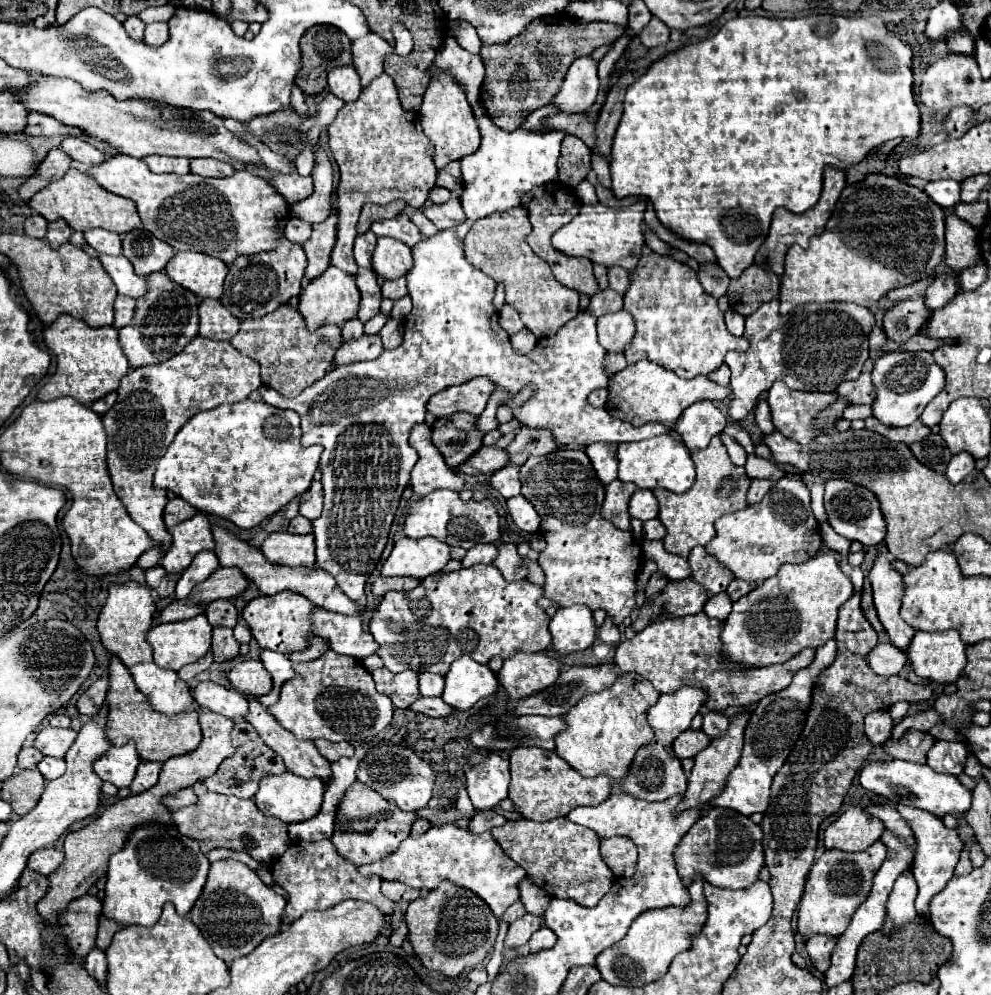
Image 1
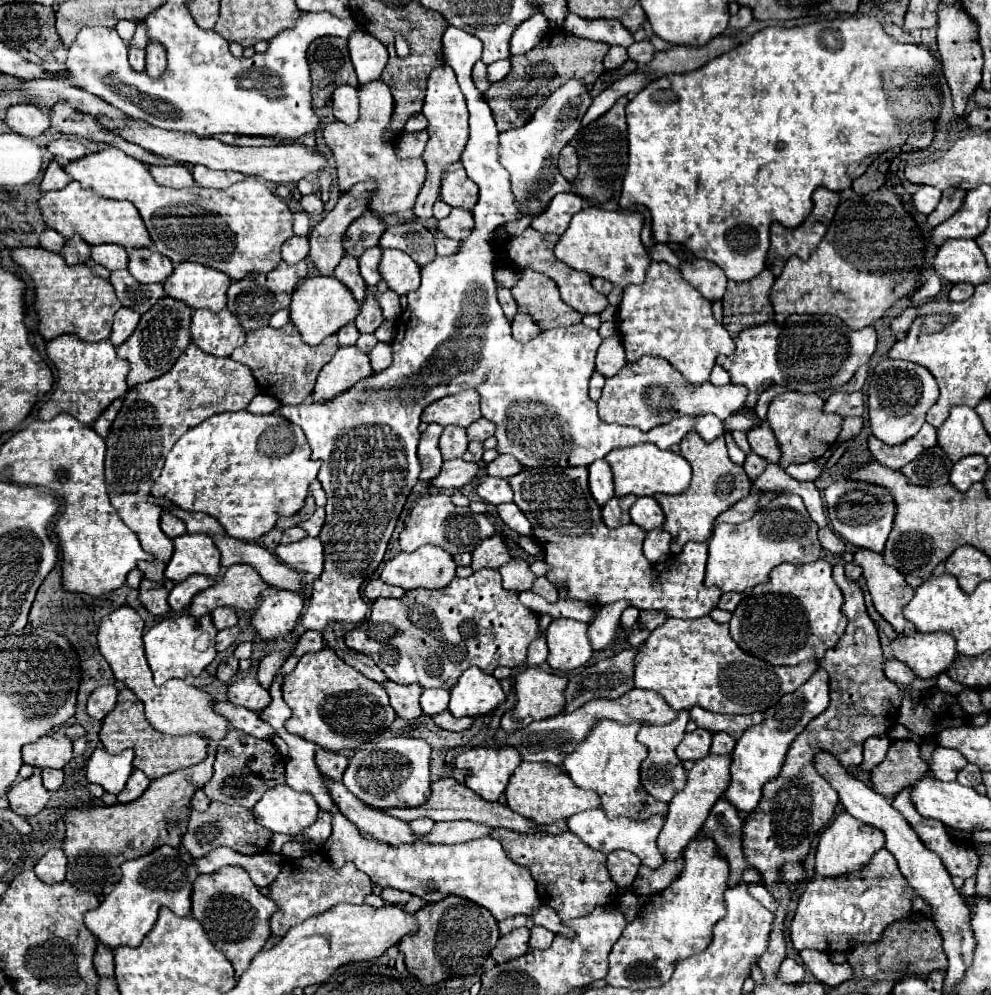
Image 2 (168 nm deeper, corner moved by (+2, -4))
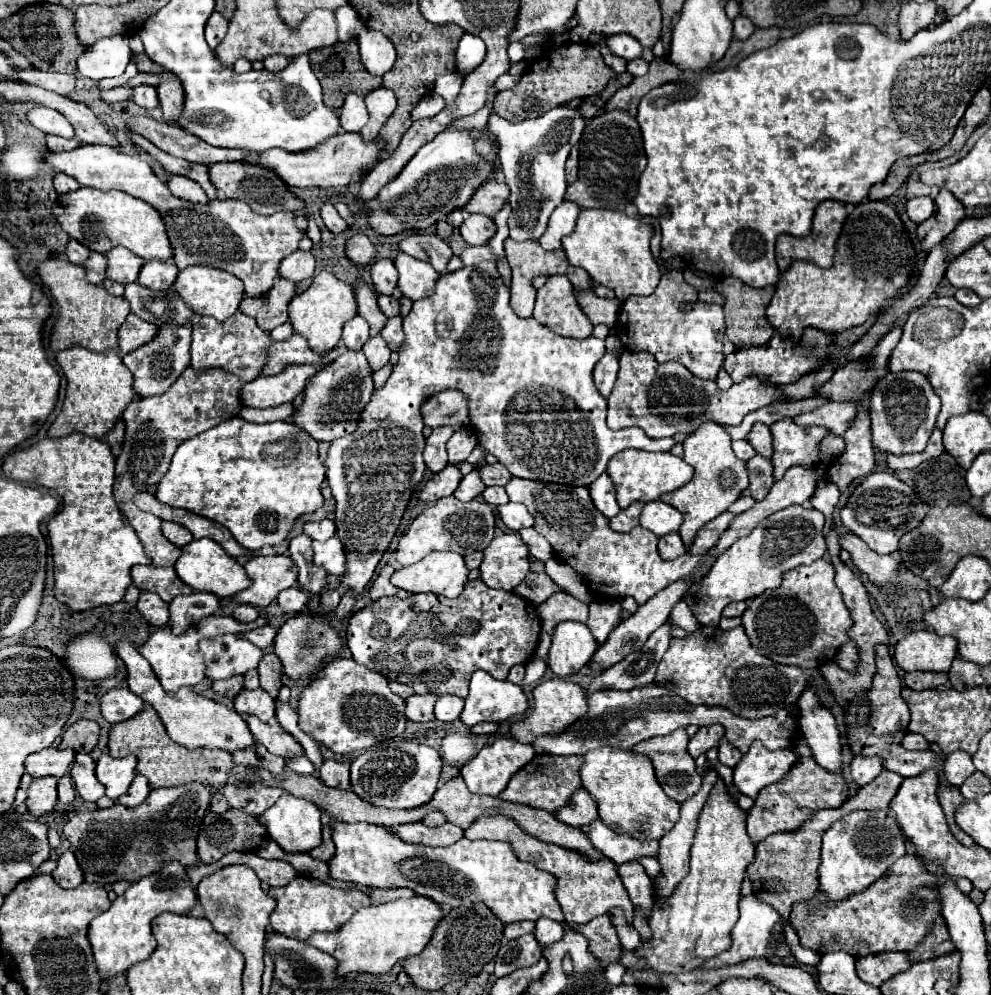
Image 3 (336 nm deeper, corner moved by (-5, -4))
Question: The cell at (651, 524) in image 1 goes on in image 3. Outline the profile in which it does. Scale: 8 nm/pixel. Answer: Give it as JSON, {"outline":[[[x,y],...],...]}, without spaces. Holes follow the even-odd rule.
{"outline":[[[670,532],[670,534],[662,536],[660,542],[658,542],[658,552],[660,552],[660,556],[664,560],[674,560],[674,558],[682,556],[686,552],[686,548],[682,544],[680,534],[678,532]]]}

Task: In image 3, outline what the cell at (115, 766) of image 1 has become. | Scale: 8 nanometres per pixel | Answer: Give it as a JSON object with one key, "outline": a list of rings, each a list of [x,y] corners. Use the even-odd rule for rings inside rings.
{"outline":[[[108,752],[100,756],[96,762],[96,778],[106,786],[106,796],[118,800],[128,786],[132,784],[136,774],[136,756],[112,758]]]}

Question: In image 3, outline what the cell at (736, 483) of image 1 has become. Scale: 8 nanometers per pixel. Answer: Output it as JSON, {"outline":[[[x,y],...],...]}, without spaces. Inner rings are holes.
{"outline":[[[706,422],[700,424],[686,440],[684,440],[684,460],[694,466],[694,478],[684,484],[682,488],[670,492],[670,494],[662,494],[660,498],[674,506],[678,512],[682,512],[684,522],[680,526],[680,536],[686,548],[692,546],[692,542],[696,540],[698,530],[714,520],[718,514],[726,512],[738,498],[740,494],[748,488],[748,470],[746,470],[746,462],[736,458],[736,454],[732,452],[730,446],[730,436],[724,432],[724,428],[716,422]]]}

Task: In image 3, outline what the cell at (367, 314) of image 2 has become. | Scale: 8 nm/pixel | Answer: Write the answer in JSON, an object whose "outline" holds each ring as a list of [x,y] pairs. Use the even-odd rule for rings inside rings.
{"outline":[[[388,318],[384,324],[384,330],[380,332],[380,336],[388,342],[388,346],[392,350],[398,350],[402,340],[404,340],[404,332],[402,332],[402,318]]]}

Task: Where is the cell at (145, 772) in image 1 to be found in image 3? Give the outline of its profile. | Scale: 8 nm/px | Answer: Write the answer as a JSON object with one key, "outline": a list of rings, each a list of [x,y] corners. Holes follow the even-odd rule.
{"outline":[[[136,774],[136,778],[134,778],[132,786],[128,788],[128,792],[126,792],[124,796],[120,796],[120,798],[118,798],[118,802],[120,802],[122,806],[134,808],[134,806],[138,806],[140,802],[144,802],[148,794],[150,794],[148,780],[146,780],[142,774]]]}

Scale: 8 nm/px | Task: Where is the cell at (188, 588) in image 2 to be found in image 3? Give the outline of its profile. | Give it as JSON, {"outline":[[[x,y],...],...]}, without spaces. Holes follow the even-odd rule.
{"outline":[[[192,592],[188,596],[176,596],[170,602],[170,622],[174,634],[182,634],[190,624],[198,622],[204,616],[216,614],[220,602],[218,596],[210,592]]]}

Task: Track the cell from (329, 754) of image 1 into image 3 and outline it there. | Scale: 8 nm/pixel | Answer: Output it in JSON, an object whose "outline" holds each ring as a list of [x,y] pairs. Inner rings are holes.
{"outline":[[[324,760],[324,764],[318,770],[318,778],[326,786],[350,790],[350,764],[348,762],[336,762],[336,760]]]}

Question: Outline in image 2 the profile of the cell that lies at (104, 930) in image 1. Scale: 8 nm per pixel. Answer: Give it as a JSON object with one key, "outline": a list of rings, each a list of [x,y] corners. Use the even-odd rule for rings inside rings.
{"outline":[[[97,946],[97,952],[95,952],[95,970],[99,976],[103,978],[113,978],[115,976],[115,970],[113,970],[113,952],[105,946]]]}

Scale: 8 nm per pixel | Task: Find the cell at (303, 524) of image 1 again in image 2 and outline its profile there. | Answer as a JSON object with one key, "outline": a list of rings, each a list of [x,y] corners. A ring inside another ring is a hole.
{"outline":[[[293,526],[293,528],[289,528],[289,530],[285,530],[285,532],[283,532],[281,544],[291,544],[291,542],[297,542],[297,540],[303,540],[305,536],[307,536],[307,534],[305,534],[305,530],[303,530],[303,528]]]}

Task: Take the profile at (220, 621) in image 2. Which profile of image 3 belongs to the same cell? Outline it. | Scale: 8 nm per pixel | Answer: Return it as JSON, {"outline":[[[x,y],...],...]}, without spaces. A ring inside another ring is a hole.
{"outline":[[[240,604],[240,606],[236,606],[236,608],[234,608],[232,616],[234,616],[238,622],[244,622],[244,624],[248,624],[248,622],[254,622],[254,620],[258,618],[258,610],[256,610],[254,606]]]}

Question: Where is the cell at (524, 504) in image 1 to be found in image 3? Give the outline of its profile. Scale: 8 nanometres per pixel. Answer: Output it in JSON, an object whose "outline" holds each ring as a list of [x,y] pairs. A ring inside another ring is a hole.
{"outline":[[[504,504],[504,506],[498,506],[498,512],[500,512],[500,518],[502,522],[510,528],[510,530],[522,530],[522,528],[530,528],[534,524],[534,518],[530,516],[530,512],[526,510],[524,504]]]}

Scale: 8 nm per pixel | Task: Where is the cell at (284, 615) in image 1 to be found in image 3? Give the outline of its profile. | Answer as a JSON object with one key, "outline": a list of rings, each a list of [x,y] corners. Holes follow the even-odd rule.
{"outline":[[[292,586],[292,588],[284,590],[284,592],[280,592],[278,598],[276,598],[278,606],[280,606],[288,616],[298,614],[298,612],[308,604],[308,600],[310,600],[310,594],[308,594],[306,590],[302,590],[302,588],[298,588],[298,586]]]}

